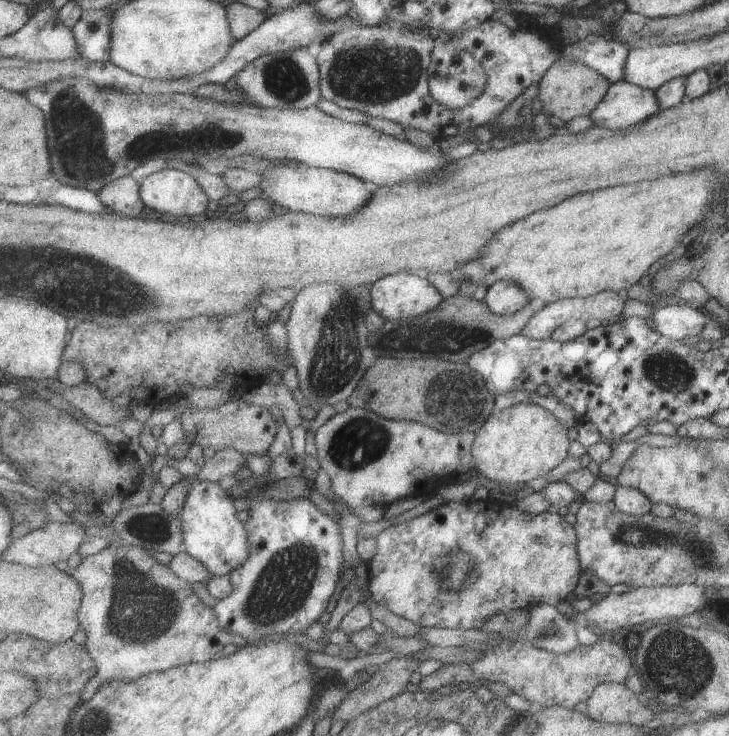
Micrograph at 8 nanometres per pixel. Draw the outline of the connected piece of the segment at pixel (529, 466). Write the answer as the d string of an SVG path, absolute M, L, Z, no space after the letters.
M523 402L523 404L511 406L511 408L497 409L475 433L477 438L475 438L472 448L475 462L477 462L475 469L494 483L499 482L520 487L532 478L542 477L543 474L547 474L567 456L569 440L567 440L563 424L553 414L549 414L549 410L545 410L545 408L537 406L537 404Z

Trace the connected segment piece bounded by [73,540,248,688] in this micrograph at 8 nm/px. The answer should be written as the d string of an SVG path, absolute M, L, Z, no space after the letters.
M122 540L121 544L108 545L102 551L84 557L73 572L84 594L79 622L86 634L89 654L97 664L95 680L99 681L98 688L111 680L131 682L151 672L165 672L181 665L213 660L227 644L238 648L248 644L243 636L221 628L214 608L207 606L193 592L191 582L179 578L169 565L160 564L151 555L145 548Z

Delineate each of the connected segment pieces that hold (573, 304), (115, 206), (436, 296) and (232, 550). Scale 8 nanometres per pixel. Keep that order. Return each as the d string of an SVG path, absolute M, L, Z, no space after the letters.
M601 291L585 298L569 298L545 304L529 316L522 335L543 340L567 319L579 319L584 323L595 318L603 323L621 318L625 298L622 293Z
M131 175L109 182L100 190L99 198L109 210L131 218L140 217L147 207L140 193L140 185Z
M401 271L372 284L372 308L386 319L410 319L435 310L445 296L429 279L411 271Z
M195 478L189 486L189 496L180 513L183 520L185 552L205 564L211 572L210 576L230 575L251 556L251 543L245 523L239 520L239 510L235 508L235 502L231 500L228 491L223 490L218 483Z

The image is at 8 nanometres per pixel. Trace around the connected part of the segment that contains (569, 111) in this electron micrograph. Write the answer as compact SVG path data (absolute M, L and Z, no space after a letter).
M559 58L556 62L545 70L543 77L538 82L538 98L542 102L542 112L545 116L555 116L563 122L577 118L577 116L587 116L601 102L603 95L610 82L605 80L601 74L591 70L589 66L577 62L569 62L565 58Z

